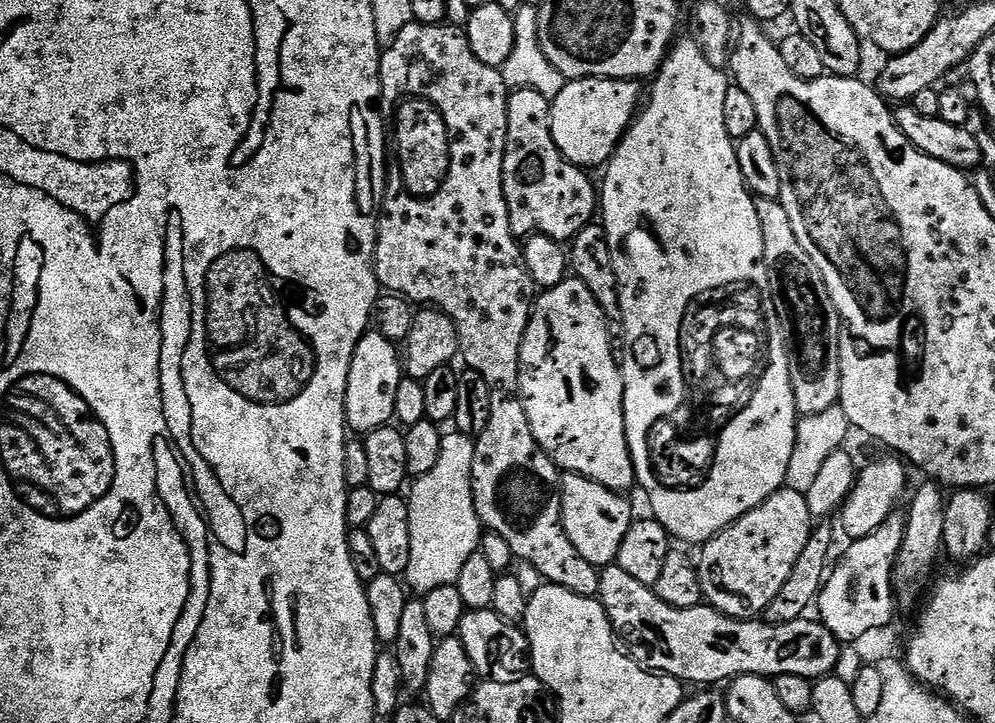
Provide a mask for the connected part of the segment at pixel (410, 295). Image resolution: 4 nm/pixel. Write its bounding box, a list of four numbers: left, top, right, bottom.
[376,22,600,597]

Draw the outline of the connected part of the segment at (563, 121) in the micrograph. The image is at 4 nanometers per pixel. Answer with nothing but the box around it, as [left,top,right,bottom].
[552,80,642,170]

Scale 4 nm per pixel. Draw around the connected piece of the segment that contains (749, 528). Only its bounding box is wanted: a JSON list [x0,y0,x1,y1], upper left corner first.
[695,486,814,620]

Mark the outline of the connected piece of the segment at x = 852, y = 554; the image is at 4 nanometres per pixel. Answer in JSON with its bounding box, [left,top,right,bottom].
[818,510,905,640]

